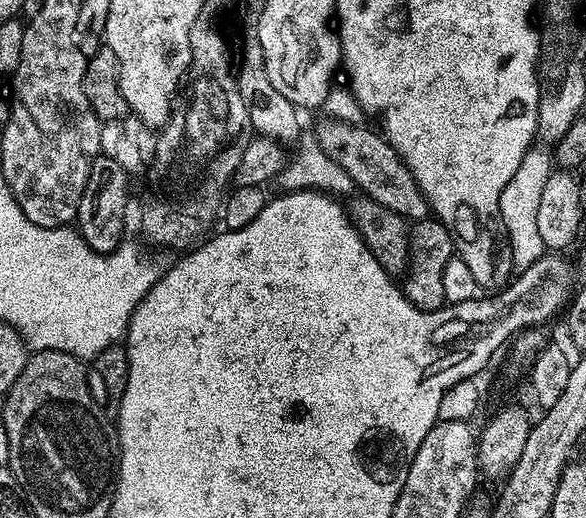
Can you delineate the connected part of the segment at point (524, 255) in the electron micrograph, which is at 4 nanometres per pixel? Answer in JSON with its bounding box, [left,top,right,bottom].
[500,143,555,267]

